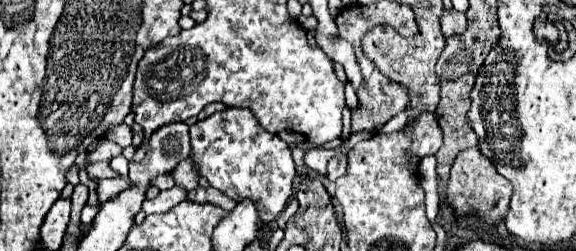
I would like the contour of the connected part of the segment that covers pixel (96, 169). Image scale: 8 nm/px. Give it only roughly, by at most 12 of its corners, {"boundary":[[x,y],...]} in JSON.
{"boundary":[[108,161],[90,163],[90,177],[116,177]]}

